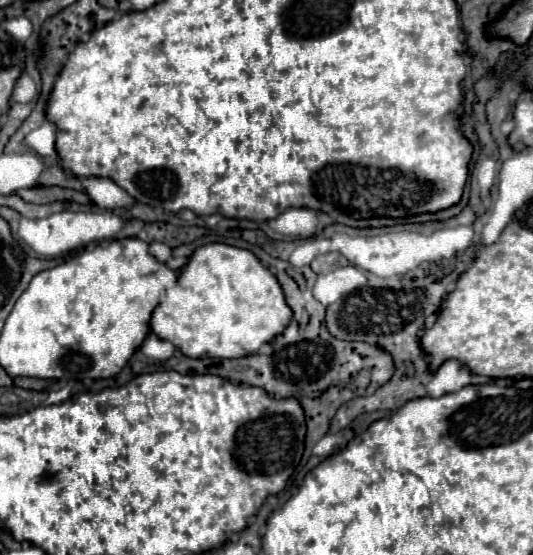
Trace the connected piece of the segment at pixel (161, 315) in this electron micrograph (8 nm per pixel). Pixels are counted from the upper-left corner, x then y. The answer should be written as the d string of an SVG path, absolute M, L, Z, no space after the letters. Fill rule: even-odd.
M208 243L198 247L188 263L178 271L176 293L168 295L152 311L152 331L160 339L170 341L186 357L220 357L234 359L246 353L258 351L260 345L282 333L290 323L290 307L282 297L282 287L274 281L274 275L260 265L254 253L238 249L226 243Z

